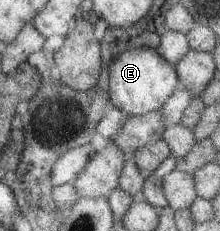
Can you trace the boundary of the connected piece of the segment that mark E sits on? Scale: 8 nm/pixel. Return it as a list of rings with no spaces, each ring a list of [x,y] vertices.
[[[131,47],[122,51],[109,64],[109,99],[114,108],[107,110],[95,126],[101,137],[109,138],[117,132],[128,117],[142,116],[158,110],[180,85],[173,65],[168,64],[153,49]]]

